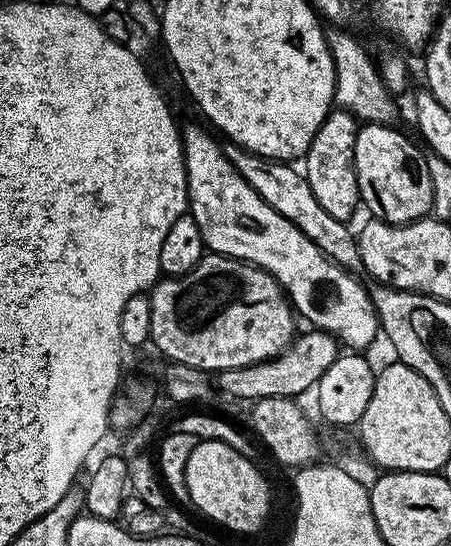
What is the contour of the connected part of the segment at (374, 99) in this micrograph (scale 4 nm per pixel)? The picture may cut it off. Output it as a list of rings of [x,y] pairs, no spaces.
[[[343,28],[332,29],[325,32],[325,37],[335,64],[335,104],[353,114],[359,122],[395,126],[398,123],[398,107],[393,99],[395,96],[383,81],[377,62],[372,61],[356,38],[340,30]]]

